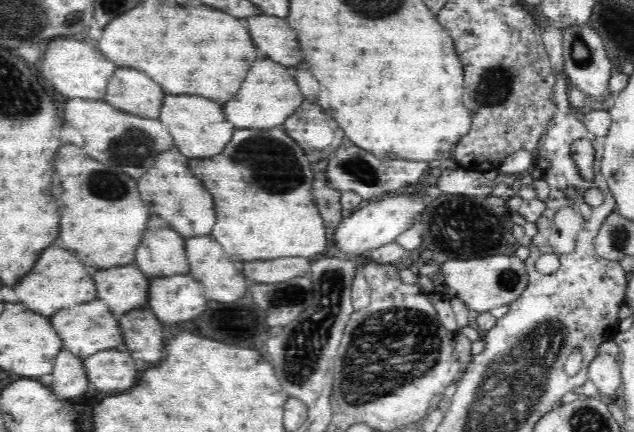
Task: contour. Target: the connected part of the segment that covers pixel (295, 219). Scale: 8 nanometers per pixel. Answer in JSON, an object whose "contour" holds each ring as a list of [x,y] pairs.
{"contour":[[[272,127],[267,129],[235,129],[229,143],[223,147],[223,151],[219,155],[207,157],[207,159],[189,159],[189,167],[193,169],[195,177],[211,191],[213,201],[215,201],[216,222],[213,224],[211,235],[221,244],[223,251],[235,261],[251,261],[251,260],[270,260],[275,258],[286,257],[304,257],[313,259],[316,255],[323,253],[327,245],[327,237],[325,236],[324,221],[321,214],[314,204],[313,196],[310,190],[312,182],[313,167],[325,169],[325,165],[319,166],[314,164],[307,157],[306,151],[299,146],[282,127]]]}

